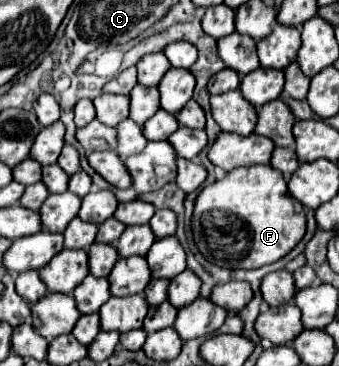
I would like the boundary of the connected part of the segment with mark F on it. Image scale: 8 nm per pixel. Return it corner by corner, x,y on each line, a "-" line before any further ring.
269,165
237,167
223,179
207,185
193,213
193,239
201,255
225,269
257,269
285,257
305,235
305,209
289,195
287,181

